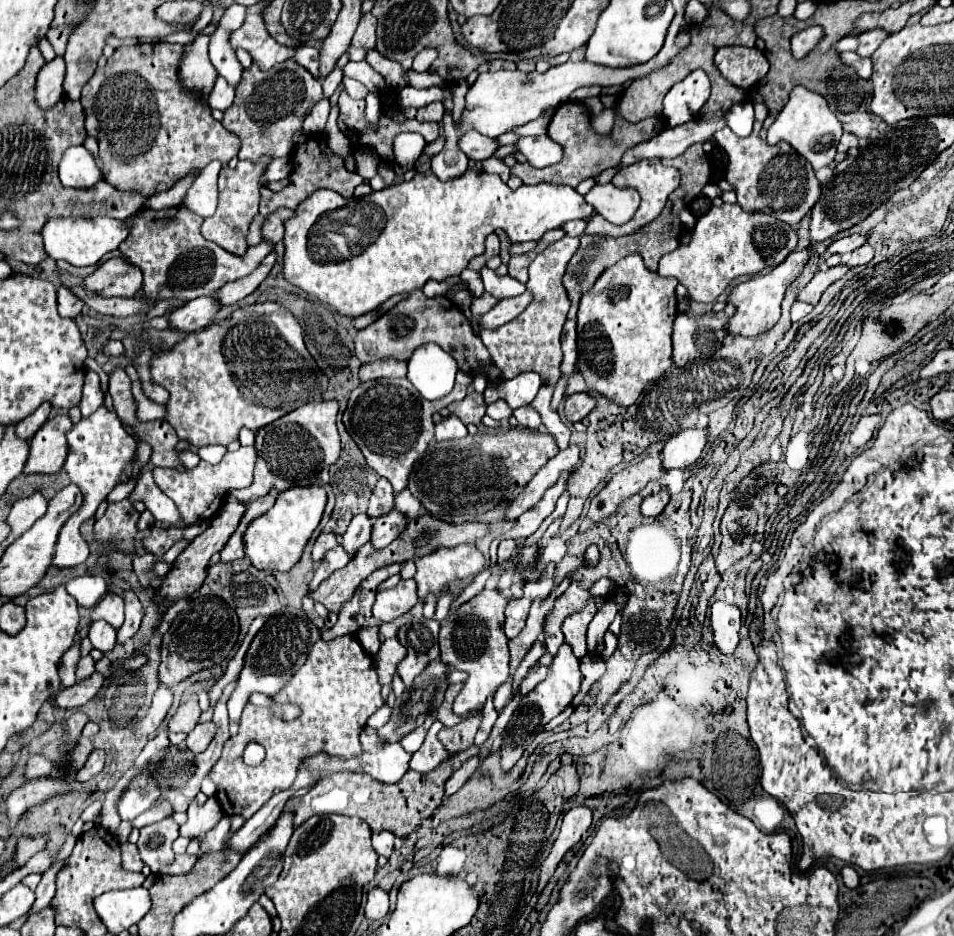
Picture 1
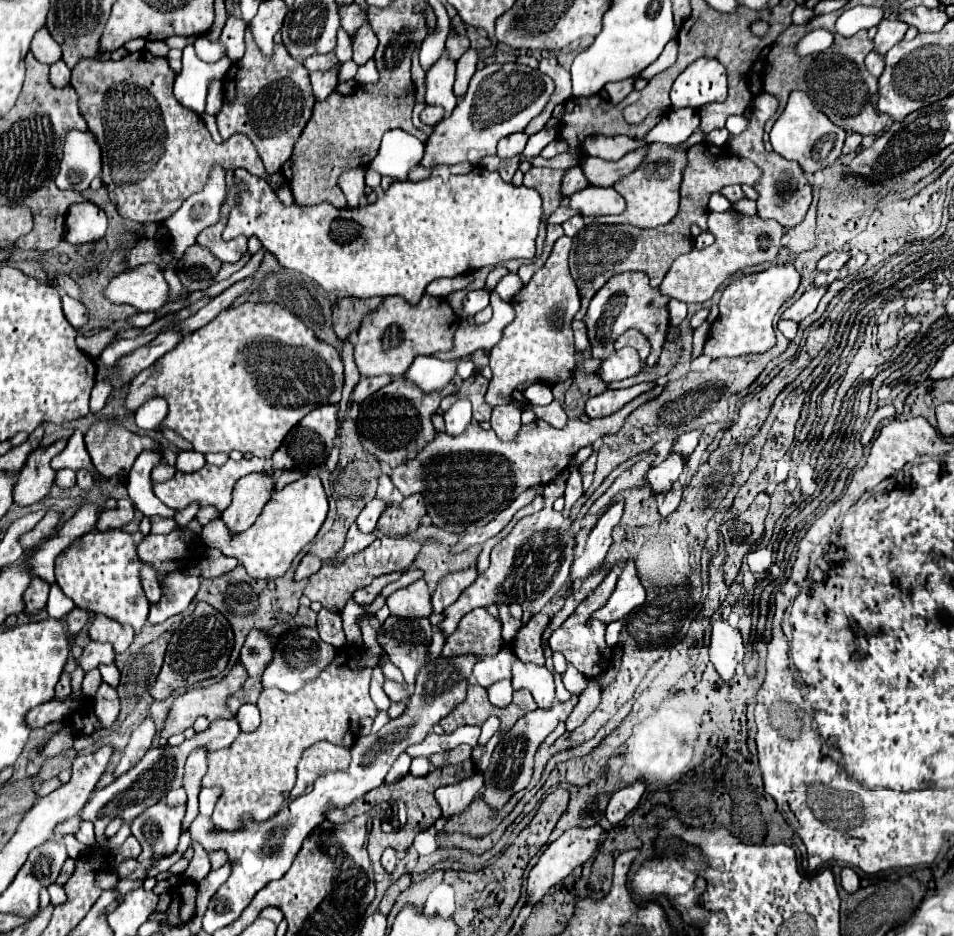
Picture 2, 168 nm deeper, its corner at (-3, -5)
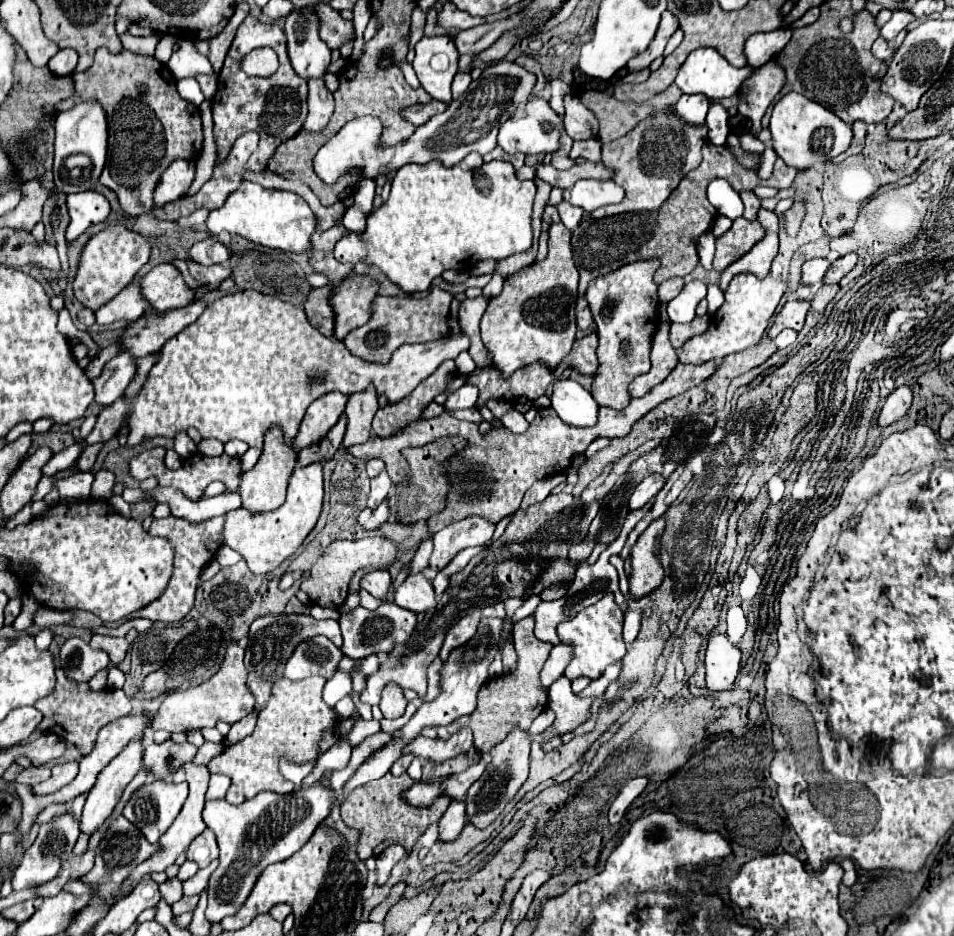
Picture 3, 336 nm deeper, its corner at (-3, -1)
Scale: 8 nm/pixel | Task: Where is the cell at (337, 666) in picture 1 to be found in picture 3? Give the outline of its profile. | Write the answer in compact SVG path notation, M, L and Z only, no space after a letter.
M310 676L298 682L280 678L272 688L272 696L266 708L258 714L258 724L254 732L210 760L210 772L226 774L232 780L232 786L226 792L226 800L230 804L242 804L262 790L278 794L288 794L294 790L294 784L284 780L278 772L278 760L282 756L294 762L312 760L316 756L316 744L322 734L328 728L334 728L334 724L338 722L336 710L328 708L322 700L324 682L326 680L322 676Z

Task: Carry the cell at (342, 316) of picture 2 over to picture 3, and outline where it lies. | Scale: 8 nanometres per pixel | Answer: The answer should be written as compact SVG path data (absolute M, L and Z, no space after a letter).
M330 286L314 288L312 292L308 292L306 300L302 302L302 310L306 312L308 322L324 336L332 336L334 330L334 314L328 304L330 290L332 290Z

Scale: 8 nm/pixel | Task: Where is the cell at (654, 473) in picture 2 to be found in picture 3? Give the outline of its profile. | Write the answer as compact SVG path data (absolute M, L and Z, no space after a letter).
M650 474L648 478L644 478L644 480L636 486L634 494L630 496L628 508L630 508L630 510L638 510L638 508L642 508L648 500L652 500L652 498L660 492L662 486L664 486L664 478L662 478L660 474Z

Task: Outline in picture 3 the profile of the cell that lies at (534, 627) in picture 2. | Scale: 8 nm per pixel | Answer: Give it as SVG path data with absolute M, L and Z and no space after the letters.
M528 616L514 624L514 648L518 654L516 670L490 678L478 692L478 708L470 716L462 716L448 726L438 726L438 738L448 738L462 726L468 726L474 732L474 750L478 754L486 754L496 744L500 744L514 726L520 726L522 730L530 728L534 718L548 706L548 688L540 684L540 670L550 656L552 644L538 642L538 638L534 636L534 618Z

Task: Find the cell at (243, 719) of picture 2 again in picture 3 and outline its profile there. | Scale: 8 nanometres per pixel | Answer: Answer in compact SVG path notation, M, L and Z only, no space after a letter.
M252 712L252 714L248 714L246 718L242 718L242 720L238 720L236 724L232 724L232 728L230 728L228 736L226 736L226 742L234 744L234 742L246 738L248 734L252 734L254 726L256 726L256 712Z

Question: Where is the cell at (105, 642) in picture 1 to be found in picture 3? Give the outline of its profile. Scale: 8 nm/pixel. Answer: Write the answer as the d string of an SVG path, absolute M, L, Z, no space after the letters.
M70 638L60 648L60 666L72 682L90 682L96 672L108 668L108 654L90 648L80 638Z

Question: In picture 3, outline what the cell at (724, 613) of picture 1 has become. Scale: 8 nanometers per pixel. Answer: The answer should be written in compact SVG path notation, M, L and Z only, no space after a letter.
M712 636L706 650L706 688L712 692L730 690L740 672L740 656L726 636Z

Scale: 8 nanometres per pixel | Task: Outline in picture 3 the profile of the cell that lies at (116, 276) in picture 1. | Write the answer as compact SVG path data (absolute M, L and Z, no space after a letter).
M160 264L154 270L150 270L146 276L142 276L142 294L160 312L166 312L170 308L188 306L194 300L194 290L188 288L188 284L184 282L180 270L174 264Z

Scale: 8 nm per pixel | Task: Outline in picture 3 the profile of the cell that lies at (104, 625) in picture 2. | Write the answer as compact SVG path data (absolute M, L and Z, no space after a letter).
M130 630L126 638L110 638L110 636L98 636L96 634L96 636L92 636L90 646L96 650L104 650L114 664L120 664L134 638L136 638L136 630Z

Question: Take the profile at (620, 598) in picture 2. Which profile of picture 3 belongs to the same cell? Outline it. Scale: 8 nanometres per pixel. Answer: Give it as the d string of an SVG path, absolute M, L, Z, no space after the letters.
M660 516L652 520L652 524L644 530L644 534L638 538L636 546L632 548L632 576L630 576L630 596L642 598L654 592L664 578L662 562L658 558L660 550L660 536L664 532L666 518Z

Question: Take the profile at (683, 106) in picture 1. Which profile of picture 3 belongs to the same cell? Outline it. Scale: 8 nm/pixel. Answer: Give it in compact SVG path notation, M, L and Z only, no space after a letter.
M698 48L688 54L686 62L682 64L676 76L676 84L684 94L706 94L710 100L722 100L722 98L732 98L734 94L738 94L742 82L752 74L752 70L754 68L750 66L736 68L728 64L714 48Z

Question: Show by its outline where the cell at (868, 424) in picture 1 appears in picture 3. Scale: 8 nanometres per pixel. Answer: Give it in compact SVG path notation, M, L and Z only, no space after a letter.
M898 386L884 402L880 416L878 416L878 426L888 426L888 424L900 420L902 416L906 416L910 406L912 406L912 388Z

